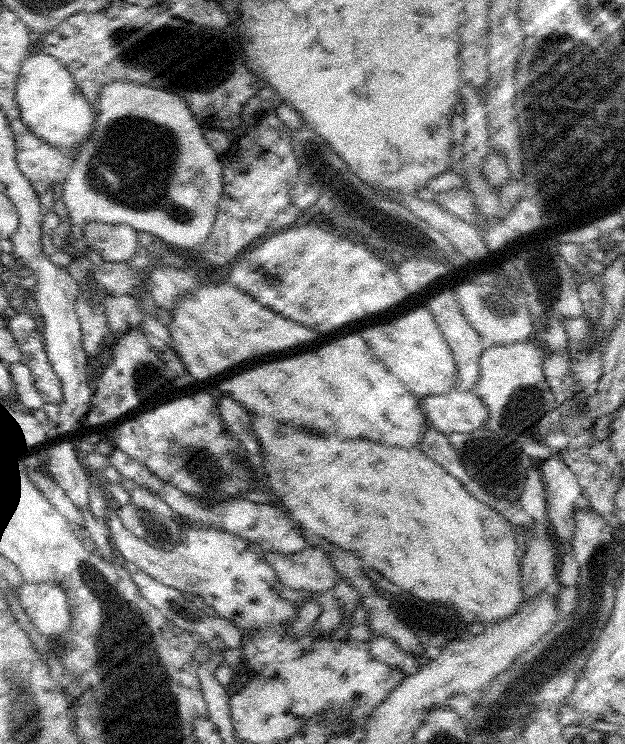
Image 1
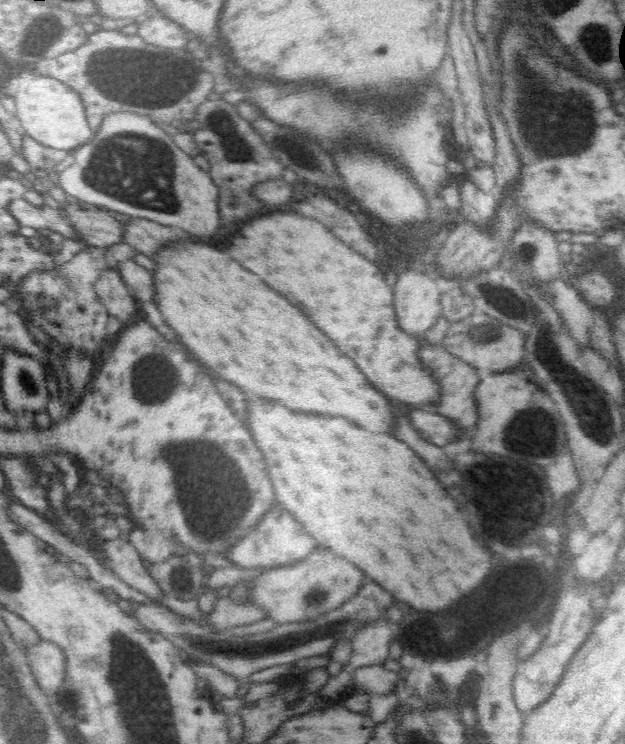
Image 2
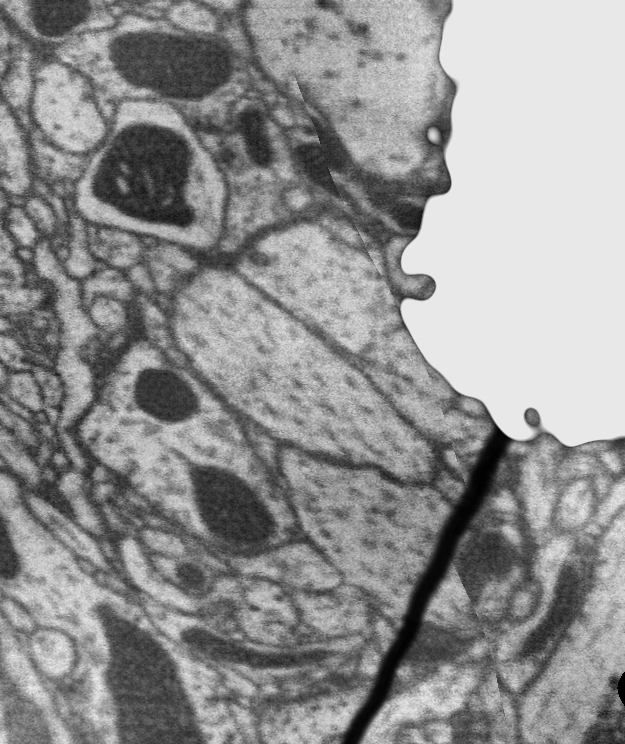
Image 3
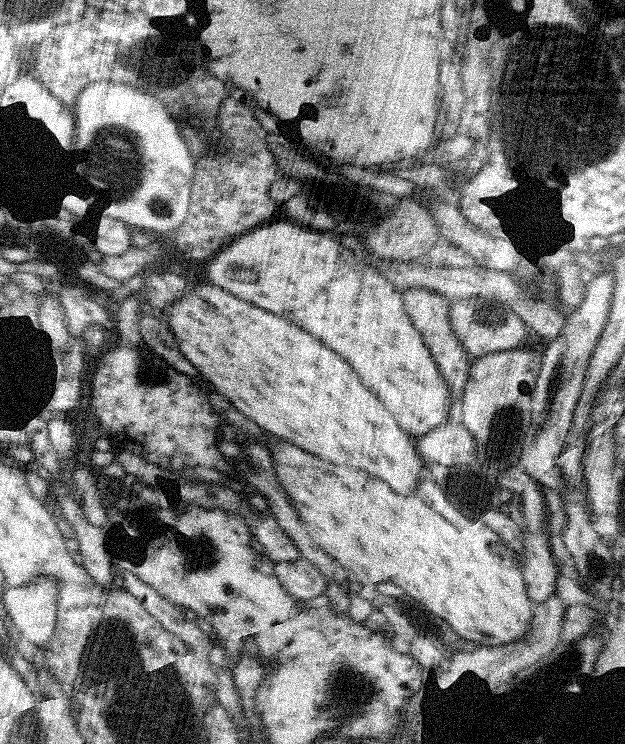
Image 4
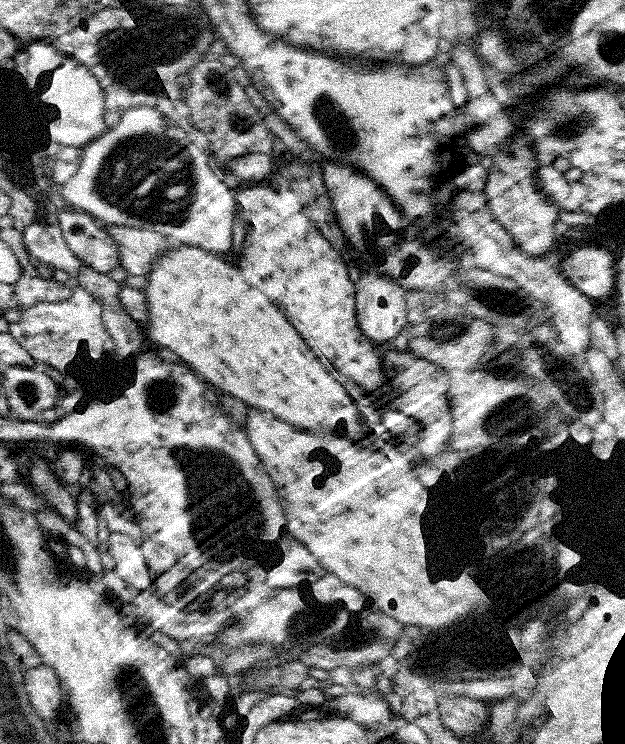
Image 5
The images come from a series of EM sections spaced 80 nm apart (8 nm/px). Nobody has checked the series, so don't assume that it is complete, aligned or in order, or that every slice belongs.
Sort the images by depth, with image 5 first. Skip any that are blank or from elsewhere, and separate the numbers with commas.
5, 2, 3, 1, 4

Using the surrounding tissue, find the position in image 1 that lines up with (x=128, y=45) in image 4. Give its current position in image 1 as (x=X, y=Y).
(x=154, y=35)

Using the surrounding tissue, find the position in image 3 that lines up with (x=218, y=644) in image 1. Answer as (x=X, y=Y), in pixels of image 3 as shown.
(x=247, y=670)

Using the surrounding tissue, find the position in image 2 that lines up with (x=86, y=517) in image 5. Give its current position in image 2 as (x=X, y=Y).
(x=75, y=531)

